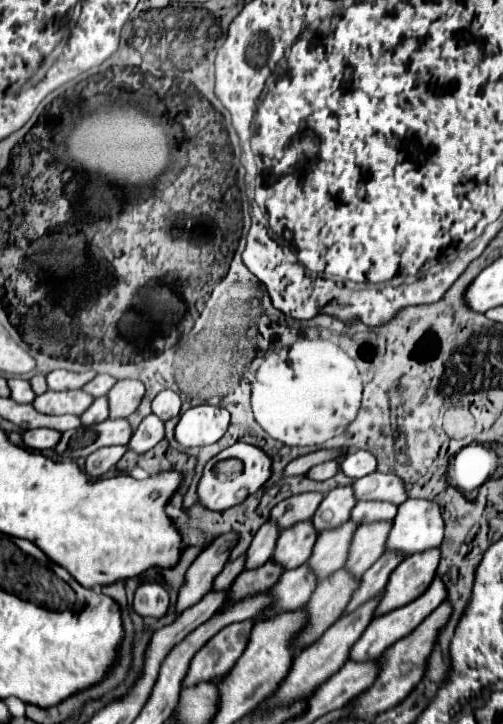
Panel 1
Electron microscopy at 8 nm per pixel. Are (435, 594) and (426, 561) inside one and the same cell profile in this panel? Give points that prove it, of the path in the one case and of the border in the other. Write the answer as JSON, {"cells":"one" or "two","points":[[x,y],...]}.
{"cells":"two","points":[[374,617],[388,614],[403,606],[408,606],[413,600],[417,600],[417,598],[423,595],[423,592],[429,588],[434,577],[436,577]]}

